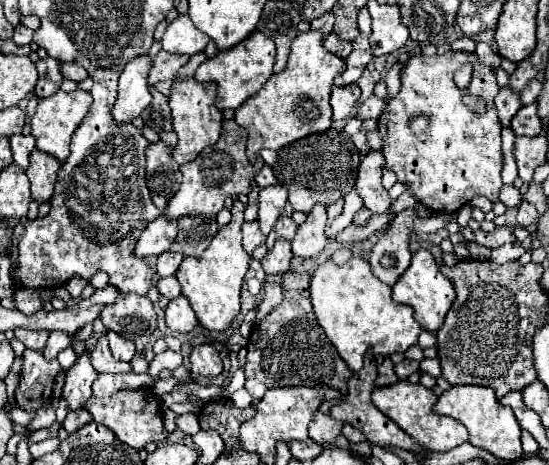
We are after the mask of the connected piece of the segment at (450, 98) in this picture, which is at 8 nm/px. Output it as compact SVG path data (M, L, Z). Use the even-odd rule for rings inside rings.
M446 51L444 55L432 55L432 57L414 55L414 57L410 57L402 69L400 81L402 81L402 87L400 87L398 95L388 99L386 109L378 119L378 131L384 141L384 147L382 147L382 155L386 159L384 169L394 171L398 181L408 183L410 191L414 191L416 199L436 213L456 213L456 211L444 211L444 209L462 209L466 203L470 203L478 195L484 195L492 203L496 203L500 189L502 189L500 173L502 173L504 157L502 157L502 141L500 141L502 125L498 121L496 107L494 107L494 97L498 95L498 89L500 89L496 85L494 71L486 63L482 63L476 53ZM468 63L474 67L472 81L466 89L460 89L454 83L454 73ZM464 95L480 95L486 101L486 113L478 115L478 113L470 111L462 101ZM420 113L430 117L430 125L422 135L412 135L408 129L408 121L412 115L420 115Z

